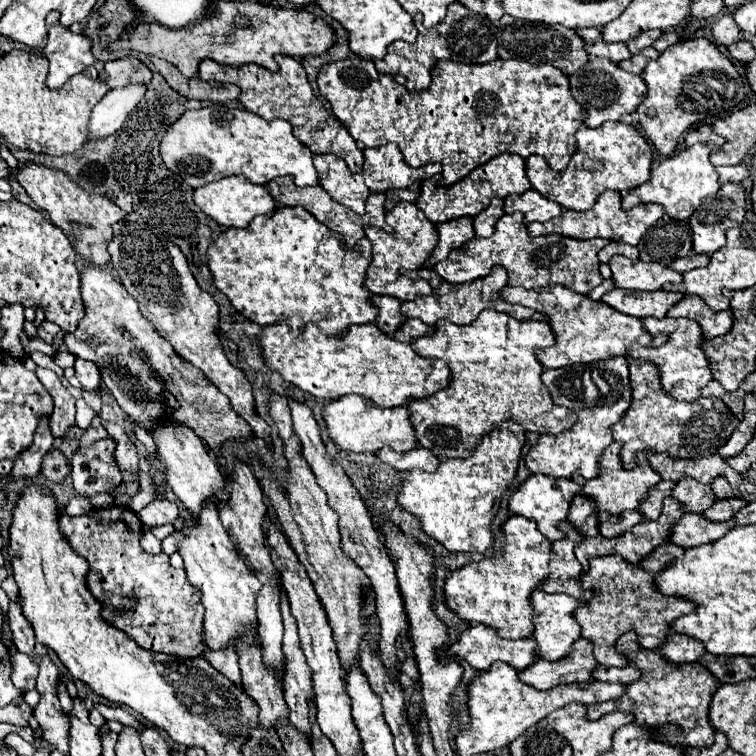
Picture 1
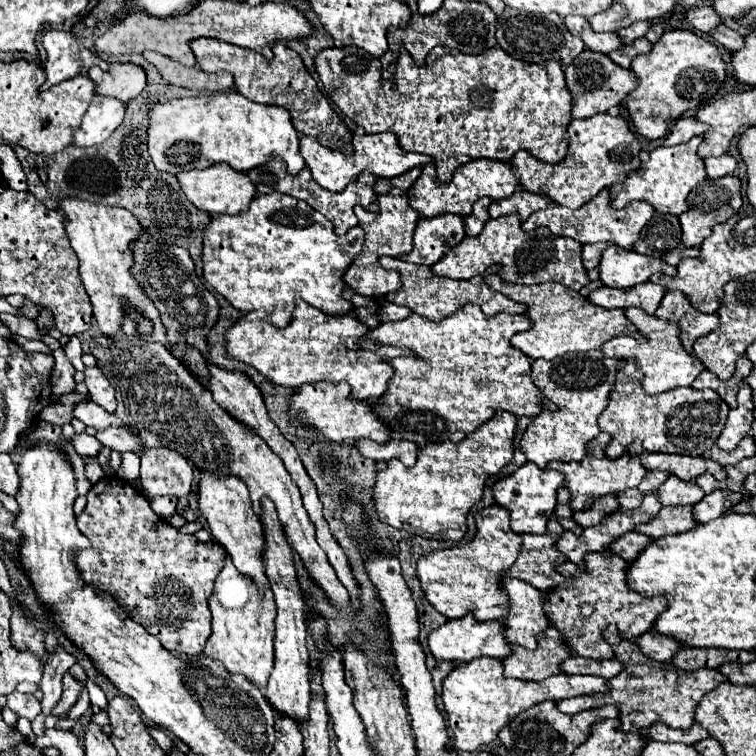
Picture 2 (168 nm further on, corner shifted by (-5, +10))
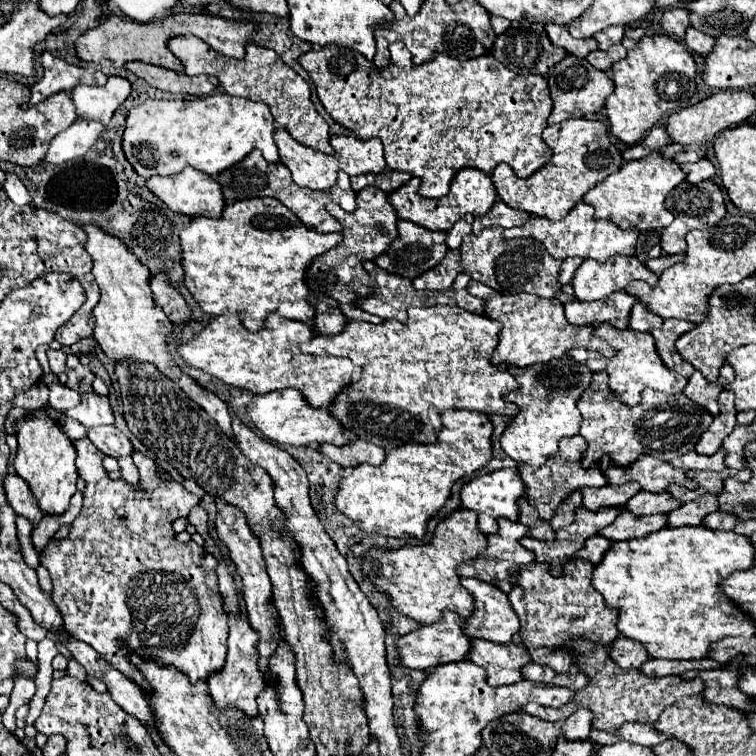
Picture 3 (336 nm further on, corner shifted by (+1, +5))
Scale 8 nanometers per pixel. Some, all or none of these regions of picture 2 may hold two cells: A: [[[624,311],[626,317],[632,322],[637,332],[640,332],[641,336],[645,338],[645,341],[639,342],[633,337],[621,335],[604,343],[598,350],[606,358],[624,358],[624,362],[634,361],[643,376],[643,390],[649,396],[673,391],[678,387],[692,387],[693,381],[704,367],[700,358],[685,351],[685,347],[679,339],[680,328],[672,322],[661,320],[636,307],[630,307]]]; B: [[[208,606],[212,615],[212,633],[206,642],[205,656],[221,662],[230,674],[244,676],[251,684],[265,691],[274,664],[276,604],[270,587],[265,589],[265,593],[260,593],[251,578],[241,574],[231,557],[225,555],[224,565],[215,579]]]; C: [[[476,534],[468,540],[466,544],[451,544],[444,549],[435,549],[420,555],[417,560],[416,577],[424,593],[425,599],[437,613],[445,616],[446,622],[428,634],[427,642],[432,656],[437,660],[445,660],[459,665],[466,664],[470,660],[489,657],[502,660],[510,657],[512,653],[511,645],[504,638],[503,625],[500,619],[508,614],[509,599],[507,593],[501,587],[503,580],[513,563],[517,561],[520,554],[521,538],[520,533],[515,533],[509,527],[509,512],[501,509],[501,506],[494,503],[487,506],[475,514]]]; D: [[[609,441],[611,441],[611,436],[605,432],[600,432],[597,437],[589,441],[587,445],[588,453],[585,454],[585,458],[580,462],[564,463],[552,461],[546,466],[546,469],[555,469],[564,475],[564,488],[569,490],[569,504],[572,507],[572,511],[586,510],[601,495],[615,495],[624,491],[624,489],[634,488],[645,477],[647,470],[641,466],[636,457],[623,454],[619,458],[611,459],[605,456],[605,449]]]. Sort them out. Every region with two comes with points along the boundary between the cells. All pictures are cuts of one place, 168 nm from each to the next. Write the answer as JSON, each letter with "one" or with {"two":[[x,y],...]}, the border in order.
{"A":"one","B":"one","C":{"two":[[446,619],[453,619],[471,613],[481,620],[499,621]]},"D":"one"}

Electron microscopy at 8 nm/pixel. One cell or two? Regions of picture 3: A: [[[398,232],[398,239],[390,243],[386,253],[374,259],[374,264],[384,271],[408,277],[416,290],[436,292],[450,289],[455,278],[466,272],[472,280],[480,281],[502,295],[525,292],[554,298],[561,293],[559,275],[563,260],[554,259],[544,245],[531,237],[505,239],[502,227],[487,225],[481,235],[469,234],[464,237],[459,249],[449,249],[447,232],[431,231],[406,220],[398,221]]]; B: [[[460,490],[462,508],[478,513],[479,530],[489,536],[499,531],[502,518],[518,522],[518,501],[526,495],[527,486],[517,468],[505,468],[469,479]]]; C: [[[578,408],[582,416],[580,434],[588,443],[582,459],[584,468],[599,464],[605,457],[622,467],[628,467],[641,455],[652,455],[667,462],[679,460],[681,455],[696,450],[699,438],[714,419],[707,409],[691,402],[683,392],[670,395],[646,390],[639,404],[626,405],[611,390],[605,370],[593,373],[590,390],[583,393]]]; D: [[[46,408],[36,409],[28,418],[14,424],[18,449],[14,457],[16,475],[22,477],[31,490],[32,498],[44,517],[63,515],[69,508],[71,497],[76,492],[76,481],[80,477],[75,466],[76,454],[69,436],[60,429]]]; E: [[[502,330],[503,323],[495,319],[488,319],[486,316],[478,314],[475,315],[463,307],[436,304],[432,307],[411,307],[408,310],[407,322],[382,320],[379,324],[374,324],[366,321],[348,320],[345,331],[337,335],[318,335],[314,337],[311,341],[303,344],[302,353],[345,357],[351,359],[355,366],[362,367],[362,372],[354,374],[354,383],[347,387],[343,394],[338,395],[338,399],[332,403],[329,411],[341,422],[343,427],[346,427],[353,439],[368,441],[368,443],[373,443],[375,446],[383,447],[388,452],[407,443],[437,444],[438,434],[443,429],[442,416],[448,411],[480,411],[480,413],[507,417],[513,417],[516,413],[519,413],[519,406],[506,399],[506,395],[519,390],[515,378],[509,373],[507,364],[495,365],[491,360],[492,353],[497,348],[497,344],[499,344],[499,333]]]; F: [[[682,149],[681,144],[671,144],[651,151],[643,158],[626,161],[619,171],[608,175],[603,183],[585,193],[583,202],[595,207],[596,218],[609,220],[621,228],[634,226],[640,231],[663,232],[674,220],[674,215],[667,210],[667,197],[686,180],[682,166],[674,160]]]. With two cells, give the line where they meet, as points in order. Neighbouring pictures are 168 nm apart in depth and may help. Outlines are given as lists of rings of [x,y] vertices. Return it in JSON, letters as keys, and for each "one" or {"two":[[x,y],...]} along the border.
{"A":{"two":[[450,250],[437,264],[412,280]]},"B":"one","C":"one","D":"one","E":"one","F":"one"}

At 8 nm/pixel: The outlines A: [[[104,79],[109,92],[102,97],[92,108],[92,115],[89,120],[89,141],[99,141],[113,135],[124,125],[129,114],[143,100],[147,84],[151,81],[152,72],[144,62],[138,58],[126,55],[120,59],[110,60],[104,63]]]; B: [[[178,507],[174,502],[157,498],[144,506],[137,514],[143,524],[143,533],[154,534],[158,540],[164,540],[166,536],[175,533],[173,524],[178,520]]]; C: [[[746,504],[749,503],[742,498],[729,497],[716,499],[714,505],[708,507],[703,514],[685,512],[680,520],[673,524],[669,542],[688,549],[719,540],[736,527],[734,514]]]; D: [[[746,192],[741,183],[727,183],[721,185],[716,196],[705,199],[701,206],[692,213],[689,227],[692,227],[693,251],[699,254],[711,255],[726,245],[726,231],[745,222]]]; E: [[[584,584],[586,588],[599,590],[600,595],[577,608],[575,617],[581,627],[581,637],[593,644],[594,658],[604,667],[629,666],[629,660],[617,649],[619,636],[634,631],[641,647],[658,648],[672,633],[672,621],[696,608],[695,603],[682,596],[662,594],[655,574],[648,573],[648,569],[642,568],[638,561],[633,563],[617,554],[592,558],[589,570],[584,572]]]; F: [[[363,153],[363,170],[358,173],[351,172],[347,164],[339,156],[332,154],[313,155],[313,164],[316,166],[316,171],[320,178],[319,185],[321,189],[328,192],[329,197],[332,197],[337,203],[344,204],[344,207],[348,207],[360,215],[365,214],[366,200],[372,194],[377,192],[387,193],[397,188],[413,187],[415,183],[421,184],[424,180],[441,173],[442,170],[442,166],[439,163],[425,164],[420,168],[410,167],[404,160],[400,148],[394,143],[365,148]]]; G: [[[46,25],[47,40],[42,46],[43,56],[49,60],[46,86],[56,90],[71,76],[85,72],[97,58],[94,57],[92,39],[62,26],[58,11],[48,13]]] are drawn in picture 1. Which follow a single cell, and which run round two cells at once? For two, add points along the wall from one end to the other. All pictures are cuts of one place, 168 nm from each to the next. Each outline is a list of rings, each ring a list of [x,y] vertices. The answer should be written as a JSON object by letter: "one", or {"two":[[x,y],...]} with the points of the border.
{"A":{"two":[[146,84],[130,82],[123,86],[109,89]]},"B":{"two":[[173,523],[163,523],[160,525],[143,524]]},"C":{"two":[[702,515],[712,521],[725,521],[732,518]]},"D":"one","E":"one","F":"one","G":"one"}

